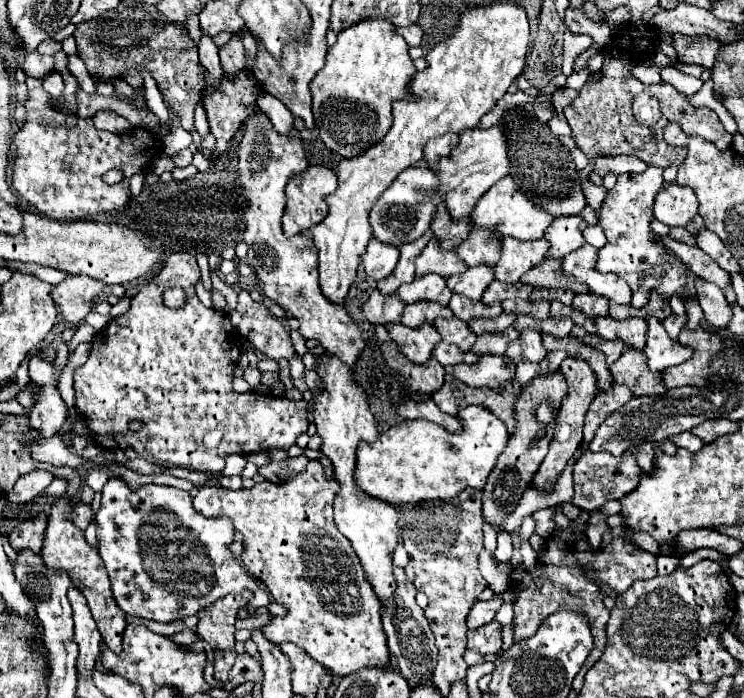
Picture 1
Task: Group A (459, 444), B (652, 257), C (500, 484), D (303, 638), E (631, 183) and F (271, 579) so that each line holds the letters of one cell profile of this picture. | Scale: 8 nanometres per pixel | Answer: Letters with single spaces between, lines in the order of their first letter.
A
B E
C
D F

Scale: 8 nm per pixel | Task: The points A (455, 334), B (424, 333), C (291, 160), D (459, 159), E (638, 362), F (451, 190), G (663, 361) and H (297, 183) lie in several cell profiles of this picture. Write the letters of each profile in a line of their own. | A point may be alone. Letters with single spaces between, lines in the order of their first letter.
A
B
C
D F
E
G
H

